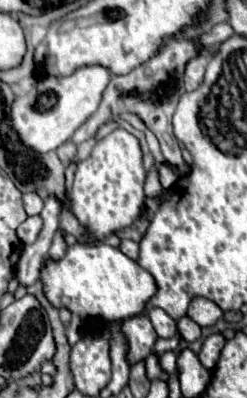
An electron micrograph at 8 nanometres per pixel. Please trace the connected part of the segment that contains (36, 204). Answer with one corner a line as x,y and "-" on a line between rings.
28,192
24,194
24,210
28,216
36,216
42,212
42,198
36,192

